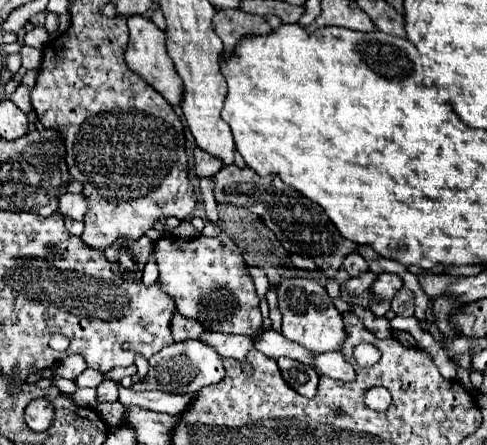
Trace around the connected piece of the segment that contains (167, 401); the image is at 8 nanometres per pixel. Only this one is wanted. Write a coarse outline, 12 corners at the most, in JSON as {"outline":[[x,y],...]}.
{"outline":[[119,387],[123,405],[181,415],[195,395],[161,391],[135,393]]}

